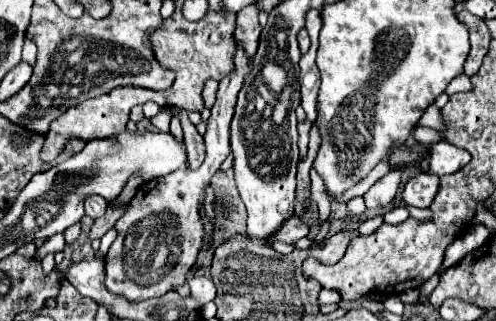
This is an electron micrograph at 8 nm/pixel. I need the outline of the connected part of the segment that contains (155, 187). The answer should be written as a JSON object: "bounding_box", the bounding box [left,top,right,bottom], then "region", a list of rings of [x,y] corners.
{"bounding_box":[104,44,248,302],"region":[[[240,44],[234,62],[234,72],[220,82],[216,104],[208,120],[208,132],[204,136],[206,160],[202,166],[198,170],[176,170],[164,178],[140,186],[128,204],[128,210],[114,226],[118,236],[104,258],[104,286],[108,292],[124,296],[128,302],[158,298],[170,290],[176,290],[186,282],[186,276],[198,258],[204,232],[198,206],[204,200],[204,184],[210,182],[210,178],[218,172],[220,164],[230,154],[230,122],[236,106],[236,94],[240,92],[240,86],[248,74],[248,58]]]}

